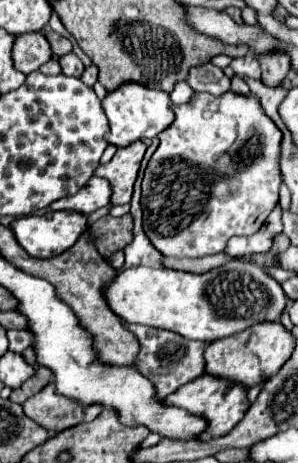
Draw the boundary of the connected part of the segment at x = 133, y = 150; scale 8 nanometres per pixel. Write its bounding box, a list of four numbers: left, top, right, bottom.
[94,141,146,205]

